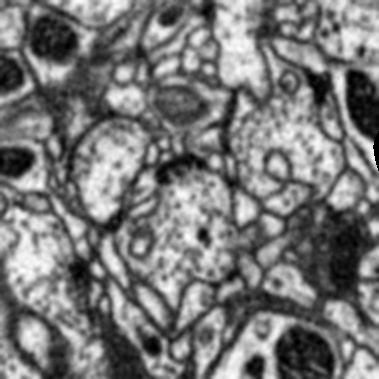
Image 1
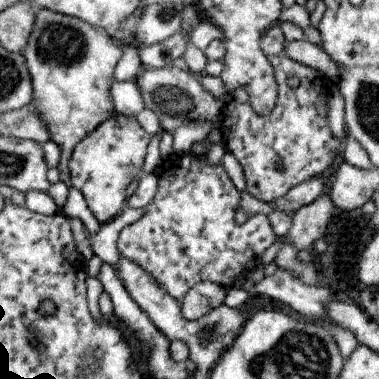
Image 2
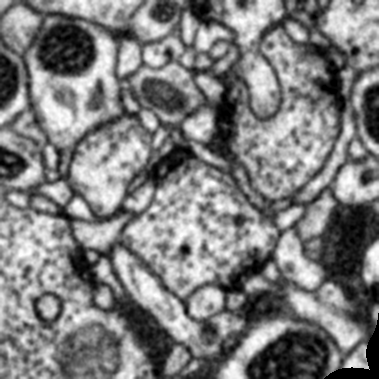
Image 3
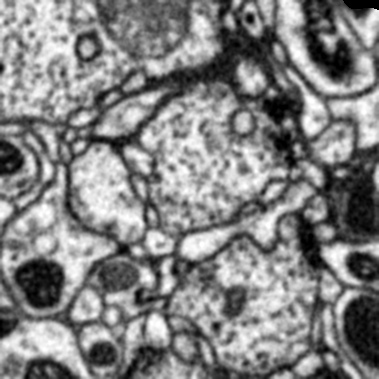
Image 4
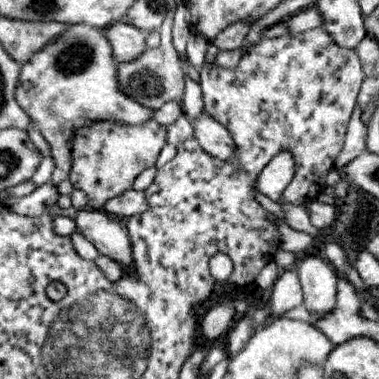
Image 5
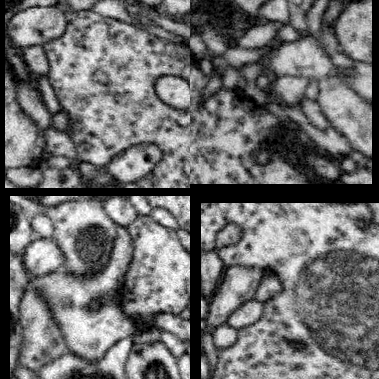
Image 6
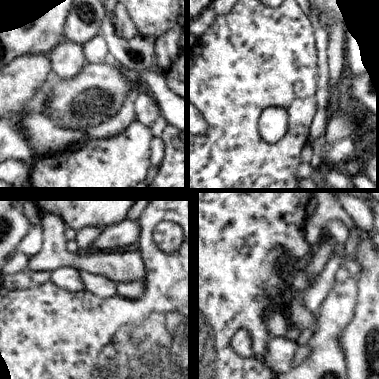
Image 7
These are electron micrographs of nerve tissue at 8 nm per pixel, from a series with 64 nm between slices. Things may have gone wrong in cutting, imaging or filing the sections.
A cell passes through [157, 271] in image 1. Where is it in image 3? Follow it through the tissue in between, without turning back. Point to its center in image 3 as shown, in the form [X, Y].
[199, 232]

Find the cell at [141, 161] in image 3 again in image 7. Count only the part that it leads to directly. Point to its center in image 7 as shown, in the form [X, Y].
[98, 177]

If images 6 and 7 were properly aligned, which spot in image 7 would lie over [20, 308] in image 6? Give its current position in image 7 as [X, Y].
[13, 63]

